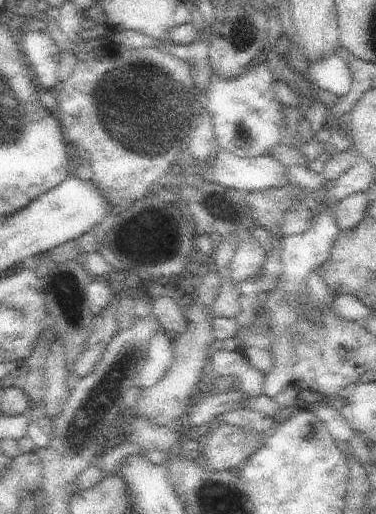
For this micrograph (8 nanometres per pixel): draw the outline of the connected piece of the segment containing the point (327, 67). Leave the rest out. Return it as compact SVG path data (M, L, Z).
M332 55L326 59L318 59L316 63L308 63L308 79L312 81L312 87L332 91L334 95L344 97L352 89L352 73L342 59L342 55Z

